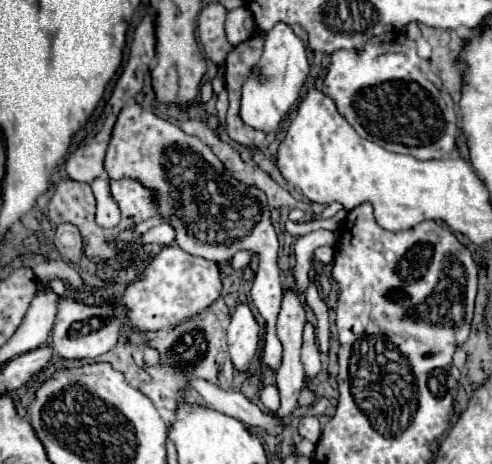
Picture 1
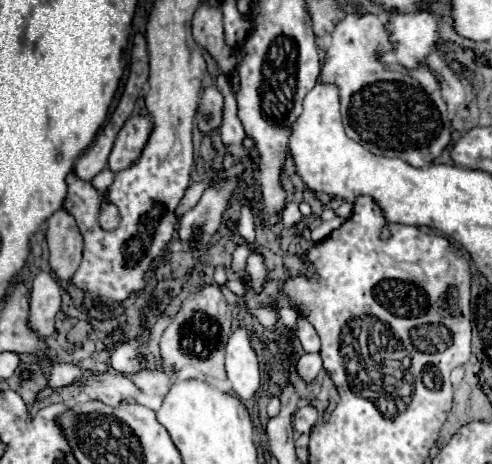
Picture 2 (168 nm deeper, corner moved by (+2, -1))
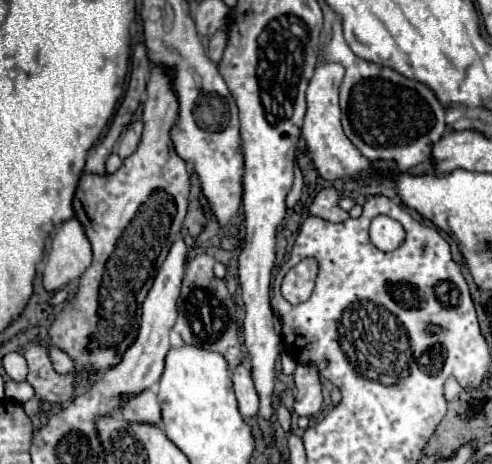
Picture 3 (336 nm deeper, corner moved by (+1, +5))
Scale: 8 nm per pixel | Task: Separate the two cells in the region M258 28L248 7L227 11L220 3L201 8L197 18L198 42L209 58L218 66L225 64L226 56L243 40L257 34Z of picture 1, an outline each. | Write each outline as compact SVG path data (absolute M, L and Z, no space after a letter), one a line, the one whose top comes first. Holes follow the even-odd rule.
M212 2L201 8L197 18L196 34L204 56L218 66L225 64L226 56L233 49L225 34L228 13L222 4Z
M238 7L229 11L225 21L225 34L230 45L239 45L257 32L254 15L248 7Z

